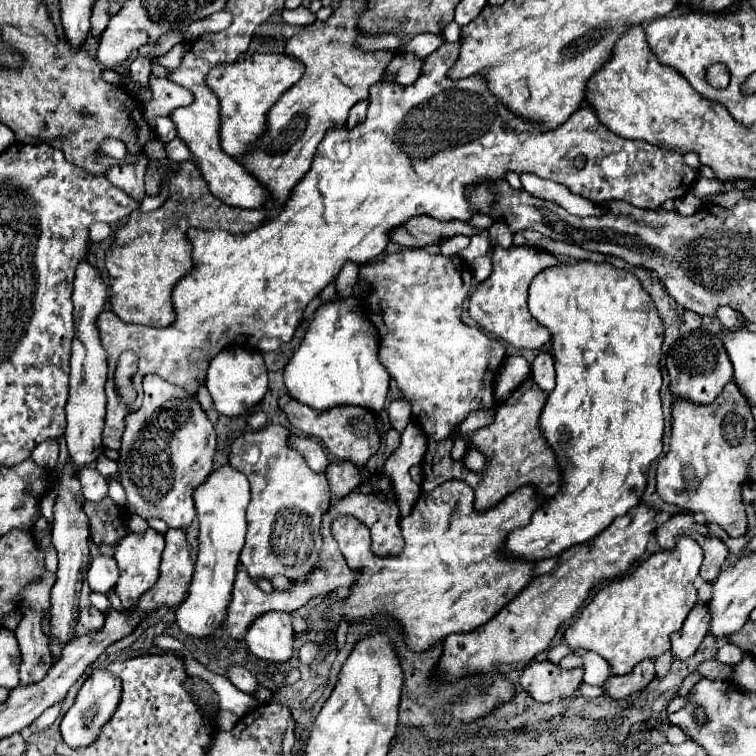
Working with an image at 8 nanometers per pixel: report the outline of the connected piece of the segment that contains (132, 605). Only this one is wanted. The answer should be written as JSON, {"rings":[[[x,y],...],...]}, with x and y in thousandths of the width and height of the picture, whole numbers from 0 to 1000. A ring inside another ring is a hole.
{"rings":[[[193,700],[190,705],[169,705],[161,716],[153,721],[151,739],[159,753],[159,766],[153,771],[153,787],[159,790],[164,806],[180,806],[185,790],[209,769],[212,761],[212,742],[217,729],[217,708],[206,705],[204,700]]]}

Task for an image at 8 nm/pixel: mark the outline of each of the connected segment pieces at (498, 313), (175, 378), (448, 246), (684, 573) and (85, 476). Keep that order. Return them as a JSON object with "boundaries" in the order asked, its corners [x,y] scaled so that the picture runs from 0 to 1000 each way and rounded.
{"boundaries":[[[[653,327],[648,340],[653,356],[648,366],[638,377],[632,377],[632,382],[624,388],[619,403],[622,419],[630,422],[635,433],[680,456],[683,462],[714,462],[720,454],[728,451],[728,438],[717,433],[696,409],[698,380],[706,364],[712,364],[722,353],[738,351],[738,343],[709,327],[675,327],[675,329]]],[[[611,54],[582,60],[574,70],[561,78],[556,102],[545,112],[526,110],[497,110],[489,115],[487,128],[487,152],[479,165],[468,171],[437,171],[421,192],[418,208],[413,213],[405,234],[389,247],[386,261],[376,271],[376,279],[349,292],[331,311],[307,311],[291,303],[267,306],[251,303],[249,316],[257,327],[257,356],[235,380],[230,380],[228,398],[235,409],[235,422],[220,435],[204,435],[190,430],[175,430],[159,425],[151,411],[140,409],[130,419],[130,435],[135,459],[143,467],[143,544],[140,565],[135,573],[138,591],[156,594],[167,536],[153,517],[151,491],[156,472],[169,462],[183,470],[183,493],[175,499],[175,509],[183,520],[175,541],[183,541],[188,533],[188,499],[193,493],[212,496],[214,501],[241,509],[251,520],[259,520],[259,504],[272,499],[275,478],[302,456],[325,456],[341,464],[365,464],[373,454],[381,454],[389,446],[392,433],[399,425],[399,409],[413,398],[452,356],[458,345],[471,345],[474,351],[487,348],[508,332],[513,324],[513,306],[537,295],[548,284],[571,284],[577,290],[608,290],[622,292],[622,274],[614,263],[614,247],[635,242],[640,237],[661,237],[669,226],[683,229],[709,229],[717,237],[735,239],[749,245],[757,255],[765,255],[786,269],[804,263],[825,263],[841,274],[870,276],[884,263],[905,261],[915,242],[923,234],[923,226],[913,224],[902,202],[884,200],[873,194],[873,216],[833,216],[831,231],[820,237],[804,237],[796,229],[794,210],[799,205],[815,202],[823,197],[817,179],[802,171],[786,144],[770,147],[772,155],[762,152],[762,160],[749,160],[746,165],[714,173],[709,165],[701,165],[690,155],[680,152],[659,128],[646,118],[640,99],[627,99],[619,104],[601,107],[593,102],[593,91],[606,78]]],[[[606,311],[606,313],[595,313],[595,316],[585,316],[582,321],[579,321],[579,327],[582,327],[582,335],[606,335],[608,329],[614,329],[614,327],[619,327],[619,321],[622,321],[622,313],[614,313],[614,311]]],[[[897,710],[889,729],[870,729],[836,758],[788,782],[783,795],[751,827],[746,845],[757,861],[775,858],[796,866],[810,893],[831,893],[852,872],[868,872],[886,858],[886,840],[897,835],[921,798],[918,766],[929,747],[929,726],[915,710]]],[[[108,618],[103,623],[103,634],[108,642],[108,655],[116,663],[135,663],[143,655],[143,634],[135,631],[124,618]]]]}

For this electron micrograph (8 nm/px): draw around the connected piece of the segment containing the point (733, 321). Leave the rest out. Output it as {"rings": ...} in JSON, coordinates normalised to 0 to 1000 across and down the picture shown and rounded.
{"rings":[[[955,406],[950,409],[950,422],[952,427],[960,433],[960,435],[979,435],[979,433],[987,433],[989,425],[979,417],[979,411],[968,409],[968,406]]]}

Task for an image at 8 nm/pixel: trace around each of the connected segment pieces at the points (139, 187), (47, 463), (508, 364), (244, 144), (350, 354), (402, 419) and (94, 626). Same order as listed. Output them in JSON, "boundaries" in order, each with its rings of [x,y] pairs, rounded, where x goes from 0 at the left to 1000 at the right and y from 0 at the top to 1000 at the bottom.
{"boundaries":[[[[185,208],[183,216],[172,216],[172,218],[153,218],[146,224],[146,229],[140,231],[156,250],[161,250],[169,261],[175,261],[177,266],[188,266],[190,263],[190,229],[193,229],[193,216],[196,208]]],[[[69,578],[69,581],[58,583],[58,586],[53,586],[53,589],[45,594],[42,607],[45,607],[53,618],[58,618],[58,620],[71,620],[74,607],[77,607],[77,581]]],[[[688,470],[669,472],[664,480],[664,488],[659,491],[659,499],[656,499],[656,512],[653,512],[656,530],[664,533],[698,499],[701,499],[701,483],[693,472],[688,472]]],[[[336,70],[323,81],[312,81],[304,86],[286,86],[275,102],[272,110],[278,118],[288,126],[294,139],[294,171],[291,171],[291,187],[294,197],[304,202],[307,208],[323,208],[328,205],[347,179],[352,176],[352,155],[354,144],[373,128],[384,112],[389,112],[399,102],[402,86],[399,81],[392,81],[392,75],[378,70]]],[[[447,393],[426,401],[407,425],[407,435],[376,488],[381,520],[421,546],[444,536],[476,536],[489,544],[505,544],[516,496],[500,475],[500,462],[500,435],[487,422],[476,396]]],[[[524,528],[513,538],[513,552],[521,567],[534,570],[534,565],[542,560],[542,536],[537,528]]],[[[111,803],[106,808],[106,824],[111,827],[114,835],[130,835],[130,832],[135,832],[138,821],[140,821],[140,813],[135,808],[130,808],[127,803]]]]}

